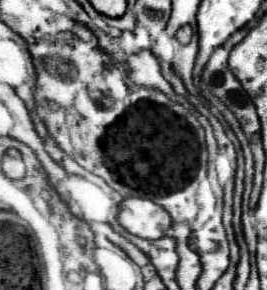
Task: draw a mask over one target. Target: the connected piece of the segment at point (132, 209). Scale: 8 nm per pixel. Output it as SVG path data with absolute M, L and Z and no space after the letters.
M126 198L120 206L118 222L134 236L160 240L172 226L170 214L148 198Z

